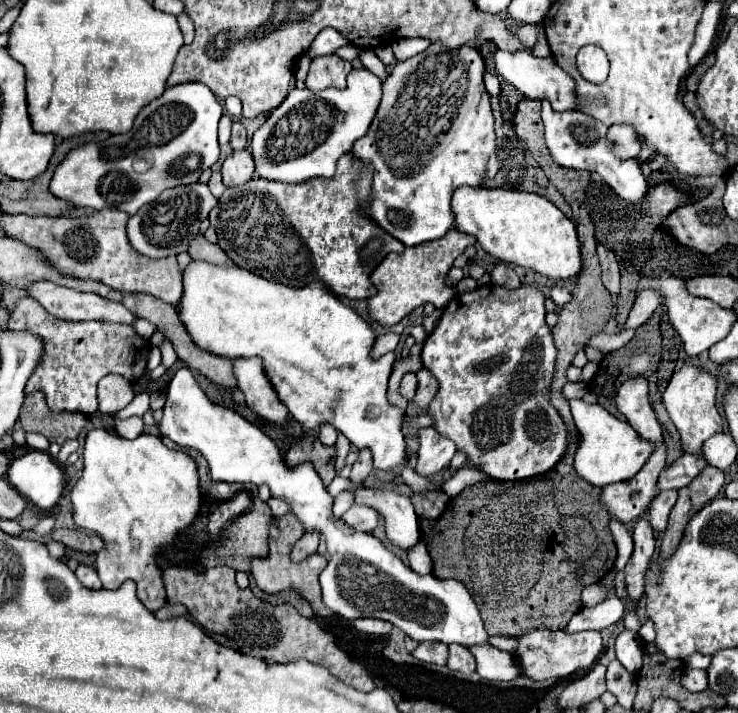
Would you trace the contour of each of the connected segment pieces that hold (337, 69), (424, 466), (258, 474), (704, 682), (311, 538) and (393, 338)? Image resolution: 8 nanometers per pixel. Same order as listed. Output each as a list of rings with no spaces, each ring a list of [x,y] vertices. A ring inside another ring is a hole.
[[[338,55],[314,57],[306,77],[306,87],[310,91],[322,91],[328,87],[346,89],[346,75],[350,71],[352,71],[352,63],[340,59]]]
[[[434,427],[420,429],[420,449],[416,457],[416,473],[418,475],[434,475],[442,471],[444,465],[456,453],[456,443],[452,439],[440,435]]]
[[[188,367],[178,369],[168,385],[164,417],[158,423],[158,429],[160,435],[172,439],[174,443],[200,451],[210,465],[214,481],[268,485],[272,497],[290,503],[306,531],[316,529],[326,539],[328,555],[342,555],[342,559],[328,559],[328,567],[320,575],[322,595],[328,609],[350,621],[356,617],[378,617],[390,621],[418,643],[438,641],[448,645],[460,643],[464,647],[488,643],[478,607],[460,581],[442,581],[434,579],[434,575],[418,575],[374,535],[354,535],[342,519],[334,521],[330,517],[334,499],[324,489],[314,467],[310,463],[302,463],[296,469],[288,469],[276,443],[236,411],[212,403],[198,387]]]
[[[686,667],[684,675],[682,675],[682,685],[688,691],[704,691],[708,687],[708,679],[706,679],[706,671],[702,669],[692,669]]]
[[[316,531],[306,533],[306,535],[294,545],[294,549],[292,549],[292,559],[294,559],[294,561],[302,561],[302,559],[306,559],[308,555],[316,553],[318,543],[320,543],[320,535],[318,535]]]
[[[388,331],[388,333],[380,335],[380,337],[376,339],[376,345],[374,345],[372,355],[374,355],[374,357],[378,357],[378,355],[384,355],[386,351],[396,349],[398,341],[400,341],[400,335],[398,335],[398,333],[394,333],[394,331]]]

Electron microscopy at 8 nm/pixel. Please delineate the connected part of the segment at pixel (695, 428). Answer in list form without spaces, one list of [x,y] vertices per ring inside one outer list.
[[[686,363],[680,371],[676,371],[662,395],[662,403],[674,421],[676,429],[680,431],[682,445],[686,453],[700,455],[702,443],[712,437],[714,433],[722,431],[722,417],[716,409],[716,391],[718,391],[718,379],[692,363]]]

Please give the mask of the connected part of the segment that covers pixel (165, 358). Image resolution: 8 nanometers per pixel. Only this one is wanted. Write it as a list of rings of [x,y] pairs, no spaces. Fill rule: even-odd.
[[[168,339],[160,345],[160,351],[162,351],[162,365],[172,367],[178,357],[176,357],[176,351],[174,351],[174,347],[172,347],[172,343]]]

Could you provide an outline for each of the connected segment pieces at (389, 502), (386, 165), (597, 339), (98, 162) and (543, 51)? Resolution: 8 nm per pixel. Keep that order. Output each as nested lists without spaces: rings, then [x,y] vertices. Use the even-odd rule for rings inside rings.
[[[358,489],[356,503],[380,509],[386,535],[398,535],[398,549],[410,551],[422,541],[422,529],[410,497],[392,489]]]
[[[434,43],[410,59],[398,61],[382,83],[382,101],[368,133],[352,147],[352,157],[374,169],[366,217],[404,245],[420,245],[444,237],[454,227],[454,213],[450,209],[454,189],[462,185],[484,185],[498,171],[494,115],[490,95],[484,87],[484,73],[482,55],[470,45],[446,49]]]
[[[626,329],[620,335],[608,335],[608,333],[596,333],[586,341],[586,347],[596,347],[602,353],[610,353],[616,351],[620,347],[624,347],[632,337],[634,337],[636,329]]]
[[[182,83],[168,87],[162,97],[142,109],[128,133],[110,135],[104,145],[90,143],[70,151],[54,173],[50,191],[64,201],[72,201],[78,209],[100,211],[104,207],[116,207],[132,215],[146,203],[158,199],[162,191],[198,181],[202,171],[210,169],[218,161],[220,117],[222,107],[206,85]],[[192,153],[200,155],[202,167],[180,177],[174,175],[172,165]]]
[[[540,21],[538,27],[540,27],[540,41],[536,41],[536,45],[532,49],[532,55],[536,55],[536,57],[548,57],[550,55],[550,47],[548,47],[548,41],[546,41],[546,35],[544,35],[544,23]]]

